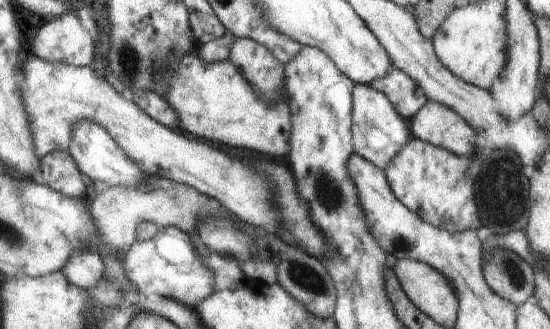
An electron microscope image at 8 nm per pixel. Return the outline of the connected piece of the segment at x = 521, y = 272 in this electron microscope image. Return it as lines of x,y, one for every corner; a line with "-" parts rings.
496,246
482,254
482,272
486,284
500,296
516,306
532,302
534,296
534,268
528,260
514,250

